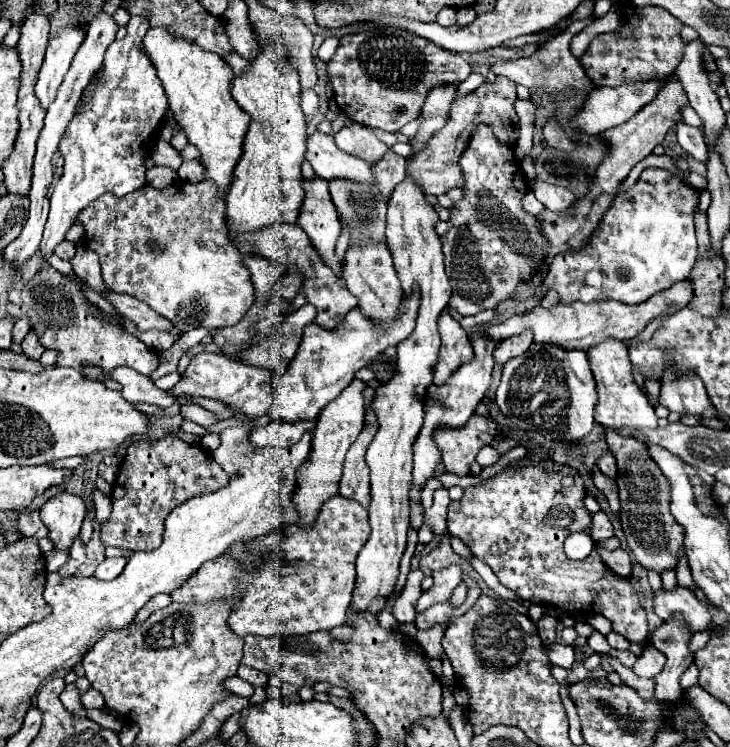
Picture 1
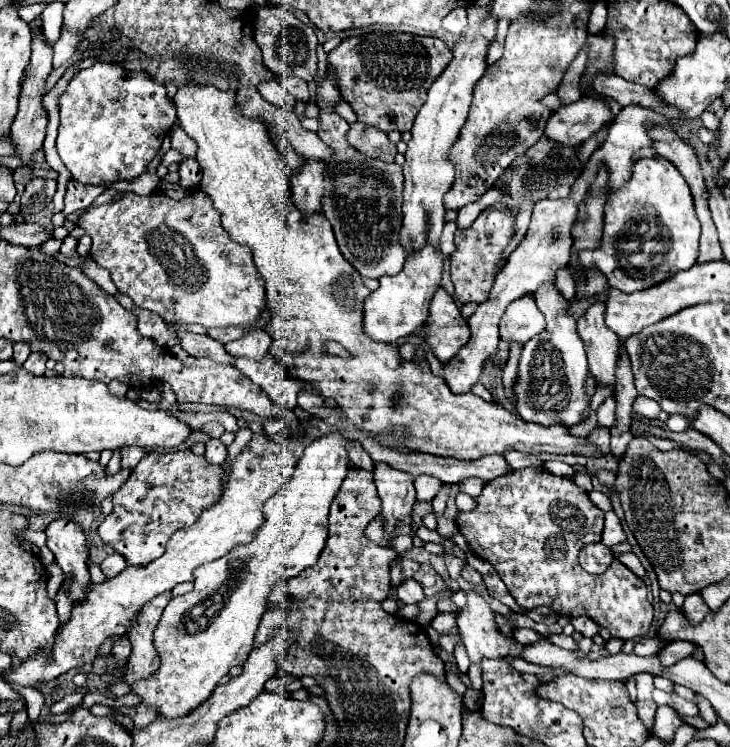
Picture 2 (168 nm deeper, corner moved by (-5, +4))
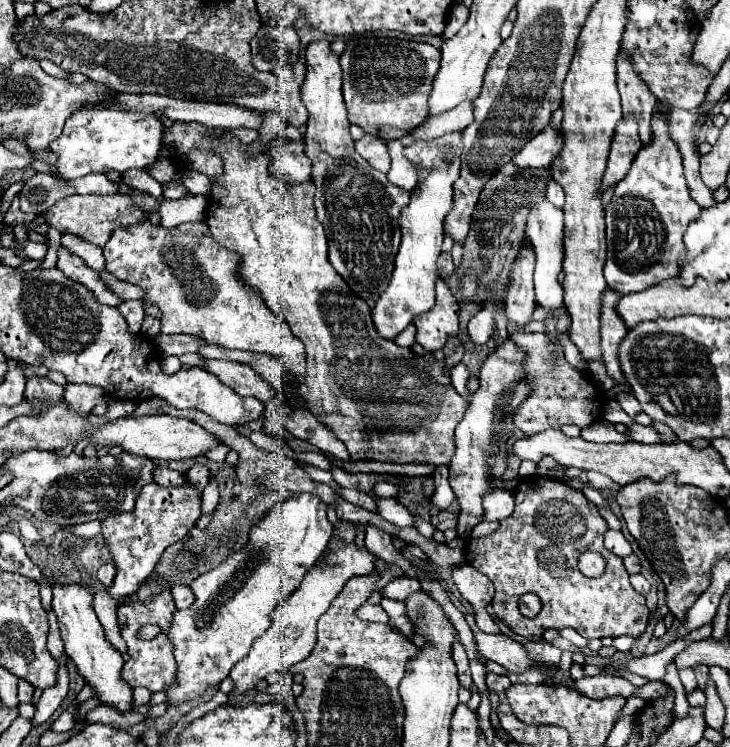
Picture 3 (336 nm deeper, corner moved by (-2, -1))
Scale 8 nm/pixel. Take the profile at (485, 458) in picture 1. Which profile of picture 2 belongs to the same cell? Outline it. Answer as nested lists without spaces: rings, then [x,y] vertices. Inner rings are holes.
[[[509,451],[503,454],[507,463],[513,470],[520,470],[526,467],[541,467],[544,461],[537,455],[523,454],[517,451]]]

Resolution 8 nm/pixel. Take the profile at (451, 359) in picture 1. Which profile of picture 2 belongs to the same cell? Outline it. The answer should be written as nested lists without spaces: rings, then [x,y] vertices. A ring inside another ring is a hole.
[[[439,288],[431,300],[431,310],[425,326],[429,326],[427,344],[439,362],[451,360],[469,340],[467,320],[461,316],[455,300],[443,288]]]

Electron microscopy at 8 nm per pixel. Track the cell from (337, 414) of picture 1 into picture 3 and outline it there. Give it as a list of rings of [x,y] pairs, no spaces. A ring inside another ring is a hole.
[[[292,493],[250,529],[248,541],[242,549],[234,551],[218,567],[198,575],[192,581],[190,589],[196,597],[192,607],[178,609],[172,617],[170,629],[166,631],[174,645],[176,657],[176,683],[166,689],[166,705],[180,705],[202,697],[208,687],[218,685],[224,677],[228,677],[230,669],[248,655],[252,643],[270,627],[270,615],[274,607],[278,607],[280,601],[298,589],[304,575],[324,553],[332,537],[332,523],[326,517],[326,509],[328,505],[316,493]]]

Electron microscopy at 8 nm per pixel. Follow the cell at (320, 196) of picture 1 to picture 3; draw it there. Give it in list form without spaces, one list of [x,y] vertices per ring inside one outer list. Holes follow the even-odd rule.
[[[272,141],[270,171],[284,185],[302,185],[312,181],[312,161],[304,153],[302,141]]]

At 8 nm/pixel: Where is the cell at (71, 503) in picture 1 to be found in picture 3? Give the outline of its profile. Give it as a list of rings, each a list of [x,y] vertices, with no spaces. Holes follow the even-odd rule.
[[[54,583],[52,591],[54,591],[52,609],[56,611],[58,621],[60,621],[60,633],[62,633],[66,655],[76,663],[80,675],[86,679],[88,685],[94,687],[96,697],[102,699],[102,703],[114,705],[120,711],[130,711],[132,689],[120,677],[120,669],[124,665],[124,659],[122,659],[120,651],[116,651],[106,641],[104,629],[94,613],[94,607],[92,607],[92,601],[94,601],[92,589],[88,585],[80,585],[80,583],[66,583],[66,585]]]

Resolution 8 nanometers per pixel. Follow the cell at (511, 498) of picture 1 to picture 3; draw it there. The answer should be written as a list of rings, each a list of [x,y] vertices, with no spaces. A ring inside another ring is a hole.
[[[538,475],[532,479],[524,479],[514,489],[514,499],[516,499],[514,513],[502,519],[500,527],[494,533],[478,539],[468,537],[464,545],[466,561],[474,569],[484,573],[496,587],[496,595],[492,599],[492,609],[496,617],[500,617],[514,633],[524,635],[532,641],[540,639],[546,627],[554,627],[558,631],[562,627],[572,627],[586,639],[594,639],[594,637],[602,639],[602,637],[618,637],[618,635],[630,635],[638,639],[646,631],[650,609],[646,607],[646,599],[638,595],[638,591],[630,585],[622,559],[604,549],[602,539],[604,539],[604,533],[608,531],[608,525],[600,517],[596,505],[590,503],[582,491],[572,489],[562,481],[538,477]],[[584,549],[592,549],[604,555],[606,571],[602,577],[588,579],[588,577],[582,577],[582,573],[578,571],[576,559]],[[524,593],[534,593],[542,601],[542,609],[534,619],[524,617],[518,609],[518,601]]]

